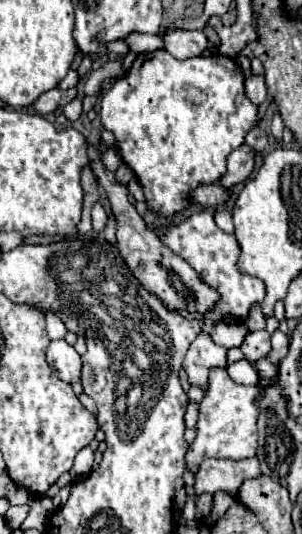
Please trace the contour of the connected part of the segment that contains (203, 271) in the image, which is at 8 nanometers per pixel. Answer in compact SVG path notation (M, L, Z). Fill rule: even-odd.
M211 211L193 213L183 223L167 227L167 229L159 229L159 227L153 227L153 229L161 235L163 243L171 251L181 255L201 275L201 279L205 279L205 283L209 283L221 295L221 303L213 311L209 311L205 315L193 315L193 313L187 313L187 311L179 311L181 315L185 315L185 317L207 317L207 319L213 319L217 323L227 313L233 313L237 319L245 319L247 313L249 313L249 307L255 301L263 301L263 297L265 297L265 283L261 283L261 279L257 279L253 275L247 275L247 273L239 271L237 261L241 257L241 247L239 247L235 235L227 235L225 231L221 231L215 225Z

